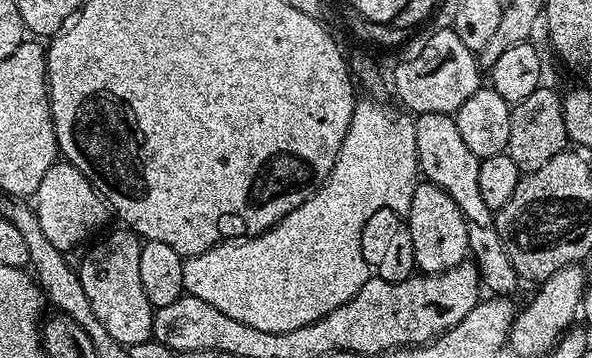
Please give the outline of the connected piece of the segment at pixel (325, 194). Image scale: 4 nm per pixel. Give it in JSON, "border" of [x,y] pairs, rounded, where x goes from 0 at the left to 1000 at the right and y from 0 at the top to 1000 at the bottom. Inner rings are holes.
{"border":[[[603,279],[595,299],[591,355],[584,366],[584,388],[578,388],[571,444],[557,478],[554,503],[534,531],[534,542],[524,556],[517,556],[517,567],[510,567],[497,589],[490,589],[490,601],[483,601],[463,637],[421,659],[417,665],[421,673],[392,676],[378,668],[356,684],[348,701],[316,721],[307,746],[307,791],[313,821],[341,835],[341,846],[355,846],[355,858],[368,858],[368,869],[375,869],[375,880],[389,880],[389,891],[402,891],[402,902],[416,902],[416,913],[436,913],[436,925],[456,925],[458,930],[503,925],[503,913],[517,913],[524,902],[544,891],[544,880],[557,880],[557,869],[564,869],[564,858],[578,858],[578,846],[598,835],[598,824],[608,810],[611,791],[618,791],[625,771],[622,737],[608,698],[608,648],[618,612],[625,612],[625,601],[632,601],[632,589],[645,589],[647,584],[667,584],[677,601],[688,598],[706,514],[703,391],[699,388],[703,344],[694,324],[684,321],[681,313],[676,316],[667,316],[666,307],[654,304],[652,296],[640,293],[635,282]]]}

